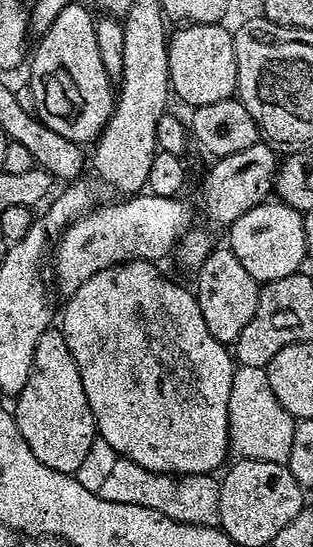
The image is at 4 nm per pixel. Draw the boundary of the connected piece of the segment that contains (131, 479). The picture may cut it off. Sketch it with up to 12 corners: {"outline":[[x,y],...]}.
{"outline":[[118,458],[99,492],[112,503],[218,526],[221,483]]}

